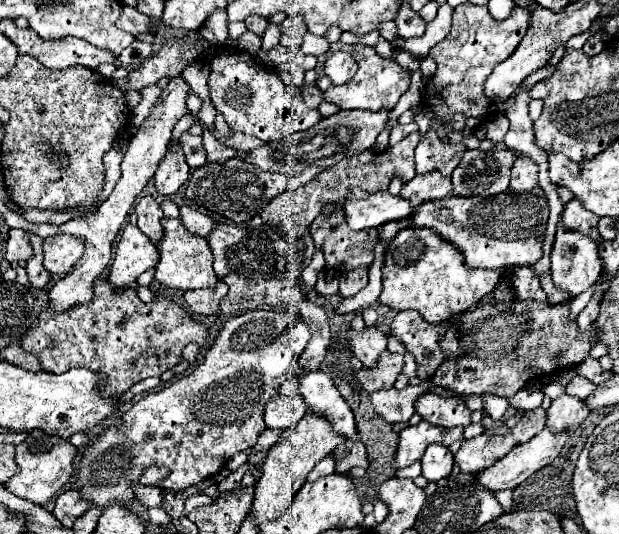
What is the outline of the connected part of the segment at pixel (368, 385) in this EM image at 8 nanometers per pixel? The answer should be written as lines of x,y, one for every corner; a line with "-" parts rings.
384,352
378,362
380,364
376,364
372,370
362,368
360,372
356,372
358,382
368,392
376,392
380,388
394,388
394,382
404,368
404,356
392,352

